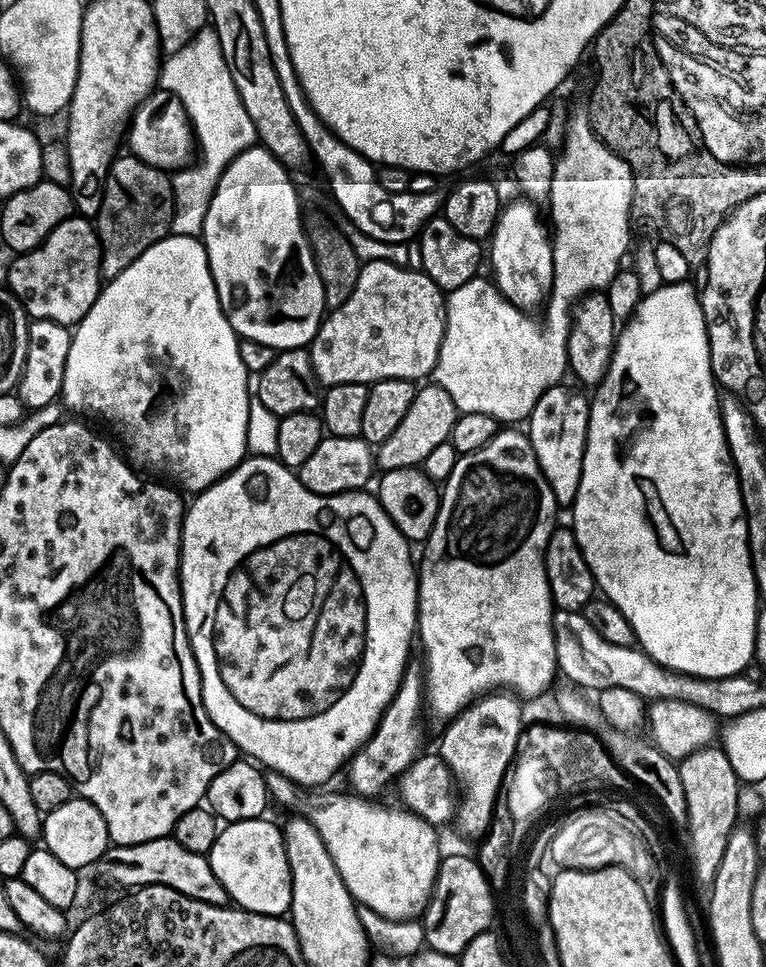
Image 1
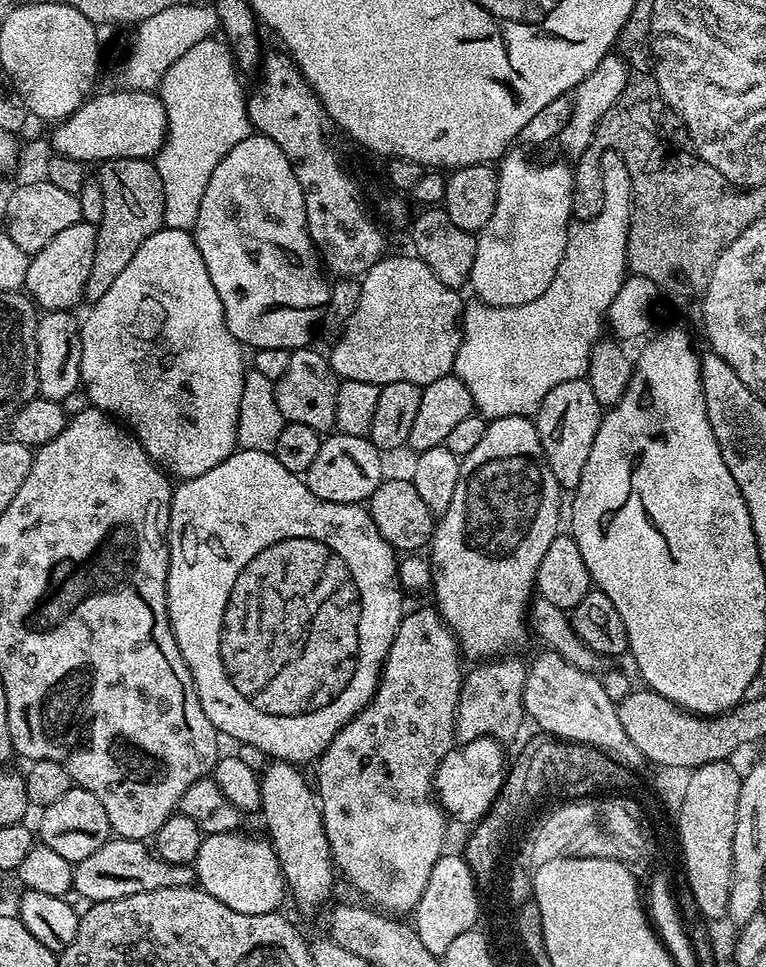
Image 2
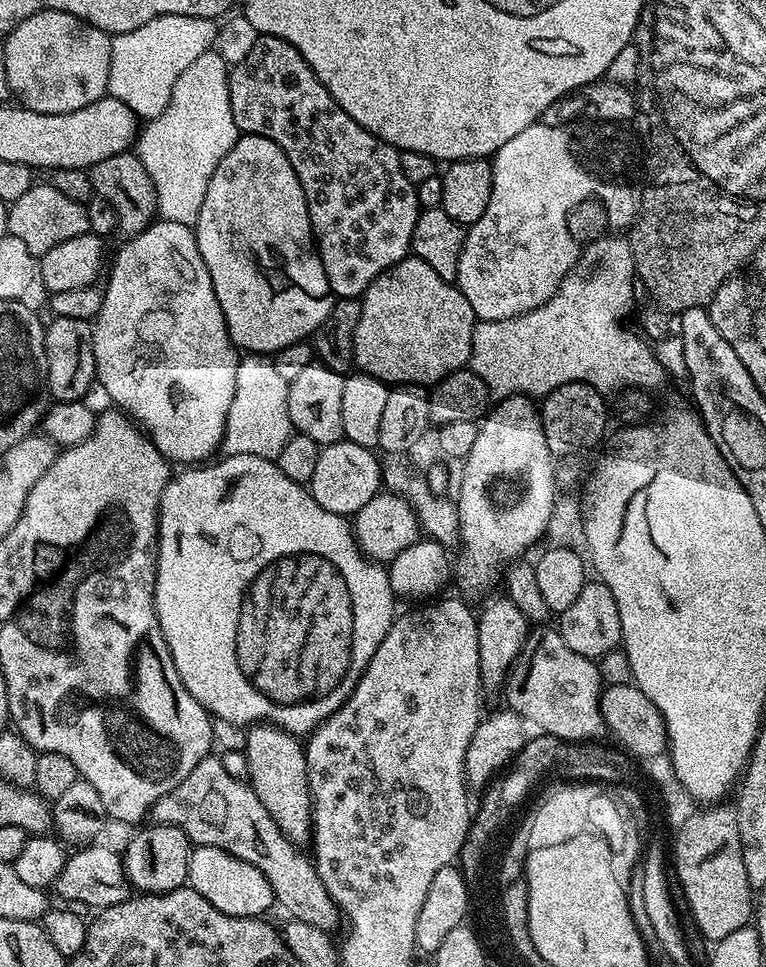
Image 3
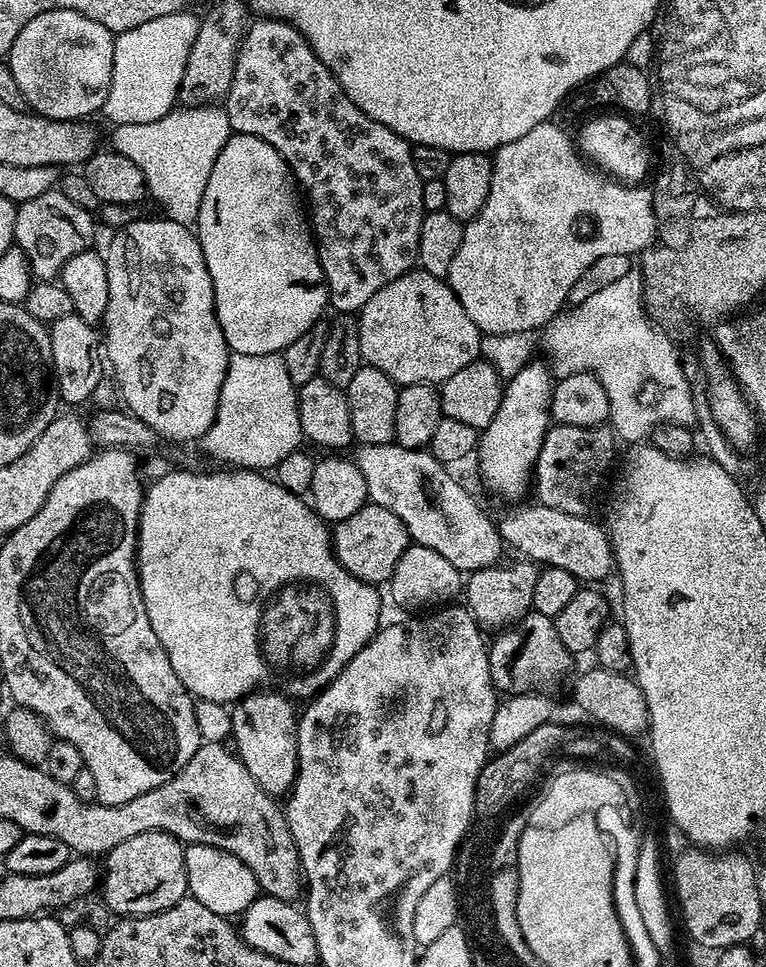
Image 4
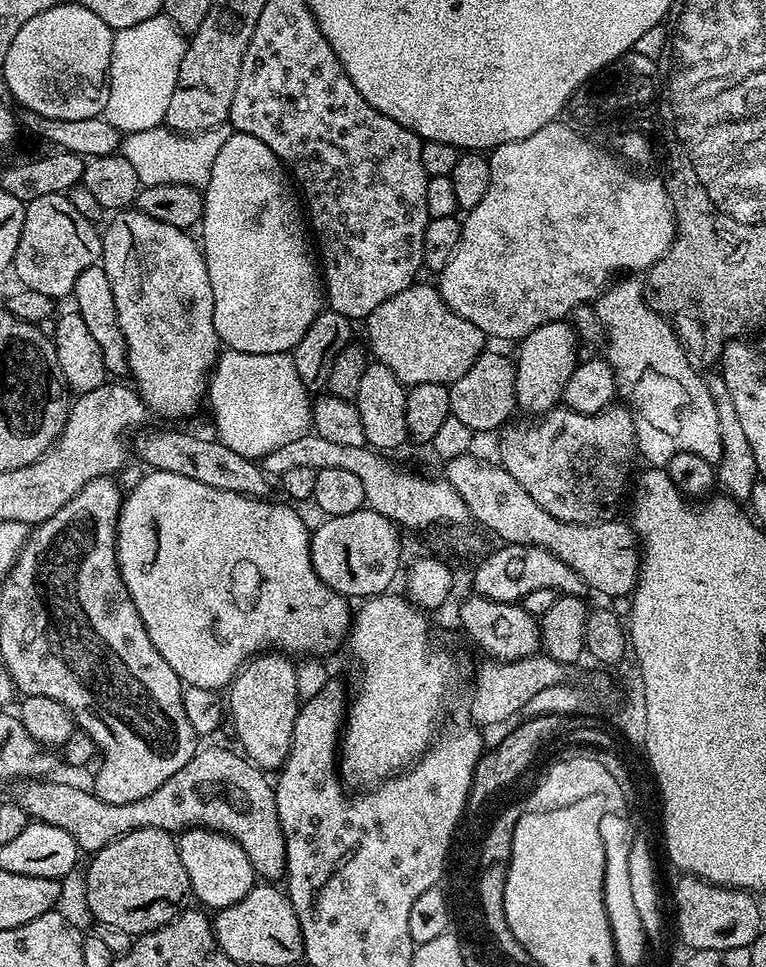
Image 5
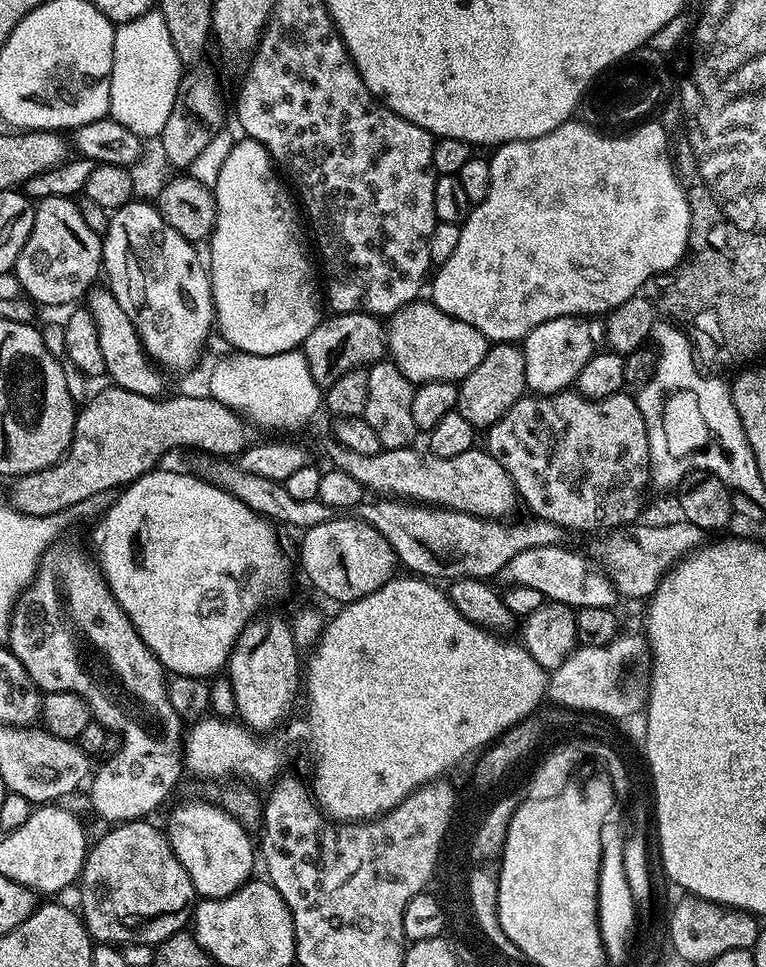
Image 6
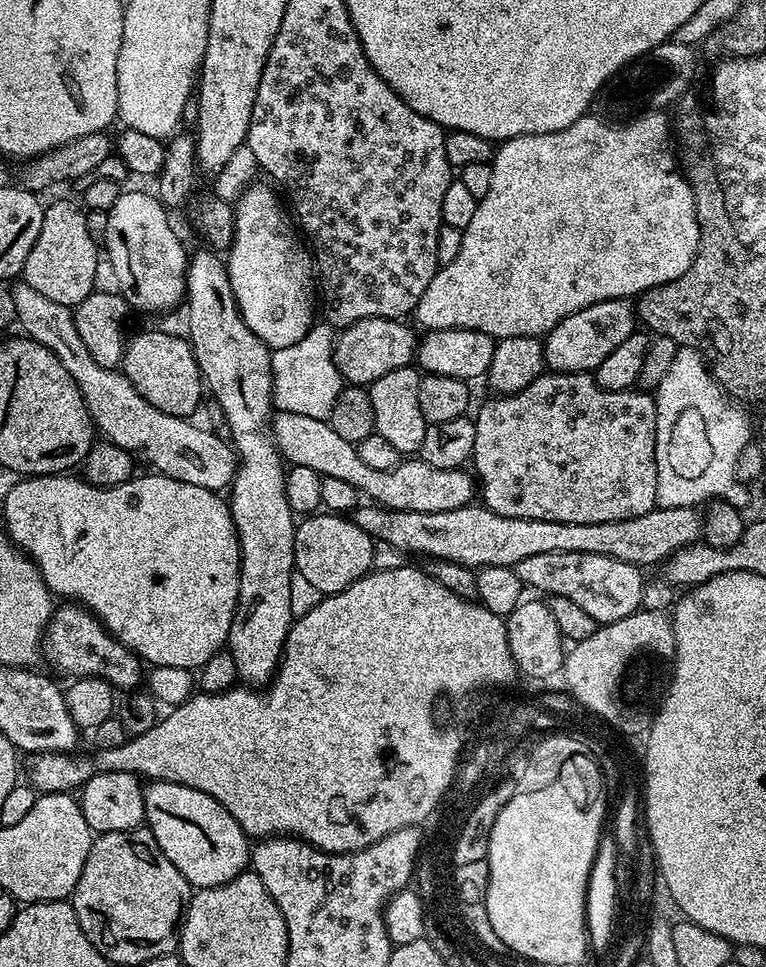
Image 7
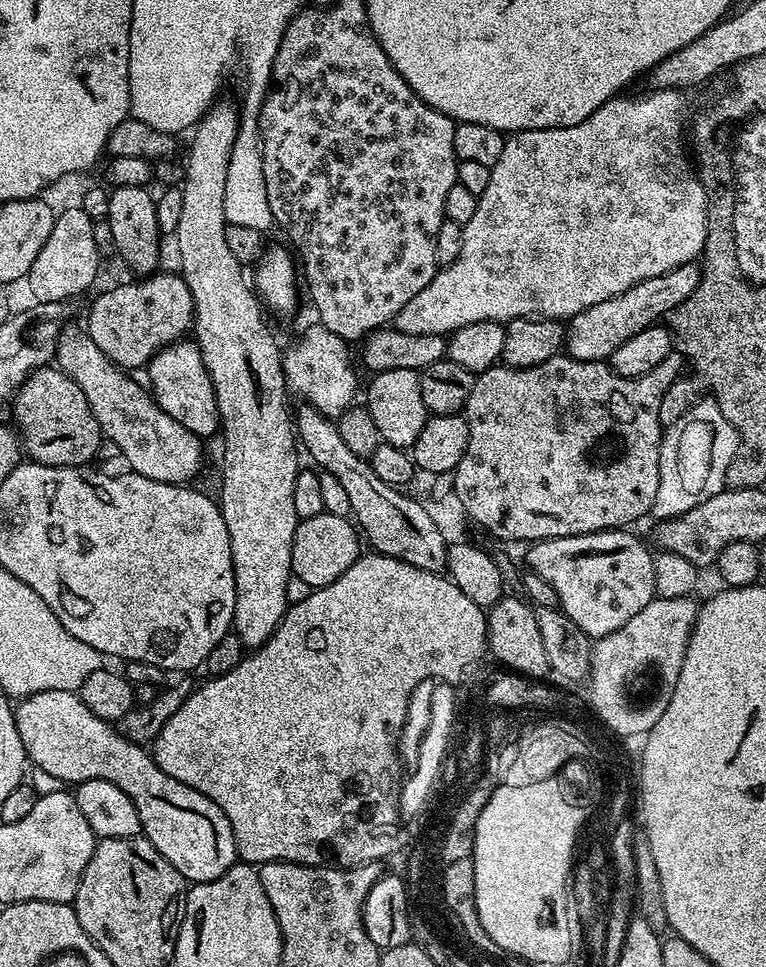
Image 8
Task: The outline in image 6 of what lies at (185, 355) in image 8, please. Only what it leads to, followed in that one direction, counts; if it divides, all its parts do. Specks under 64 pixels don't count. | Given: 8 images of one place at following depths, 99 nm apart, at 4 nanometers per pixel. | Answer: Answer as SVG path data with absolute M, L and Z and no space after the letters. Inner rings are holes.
M93 287L86 297L86 307L95 318L99 330L99 345L102 346L102 362L107 379L112 379L109 381L115 387L130 390L139 396L163 397L165 395L163 374L165 373L158 370L157 365L145 352L134 322L130 322L126 310L118 306L114 294L108 291L107 287Z

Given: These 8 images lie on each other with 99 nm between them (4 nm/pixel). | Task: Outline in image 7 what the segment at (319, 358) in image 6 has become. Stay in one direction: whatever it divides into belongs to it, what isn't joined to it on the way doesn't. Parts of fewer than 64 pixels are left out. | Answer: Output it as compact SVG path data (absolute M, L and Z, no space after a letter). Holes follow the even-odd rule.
M375 316L339 329L333 346L333 360L342 380L352 386L367 386L382 378L382 374L390 374L390 370L409 367L416 360L418 336L404 323L403 319Z

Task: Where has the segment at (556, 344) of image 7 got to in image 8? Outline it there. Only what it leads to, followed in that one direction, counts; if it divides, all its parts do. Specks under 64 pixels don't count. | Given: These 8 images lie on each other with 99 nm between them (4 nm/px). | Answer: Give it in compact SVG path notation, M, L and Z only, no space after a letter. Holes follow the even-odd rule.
M696 262L683 264L666 274L658 274L658 278L646 278L646 282L638 282L638 286L630 286L630 290L614 298L606 298L606 302L598 302L598 306L590 306L571 317L567 321L564 337L567 355L579 360L607 361L614 350L622 346L622 342L663 321L669 312L686 302L698 286L700 269L701 265Z

